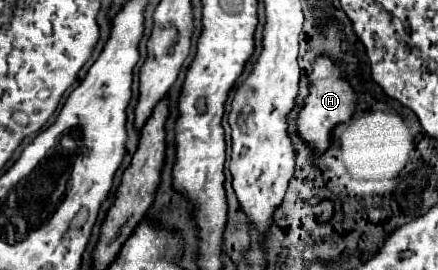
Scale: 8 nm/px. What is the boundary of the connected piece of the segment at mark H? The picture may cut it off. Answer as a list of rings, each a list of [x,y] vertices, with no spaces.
[[[320,56],[314,62],[314,70],[310,74],[310,94],[306,98],[306,104],[298,116],[298,132],[300,136],[316,150],[324,152],[330,146],[330,132],[338,122],[350,120],[354,112],[354,94],[350,84],[344,80],[344,74],[338,66],[334,66],[326,56]]]

